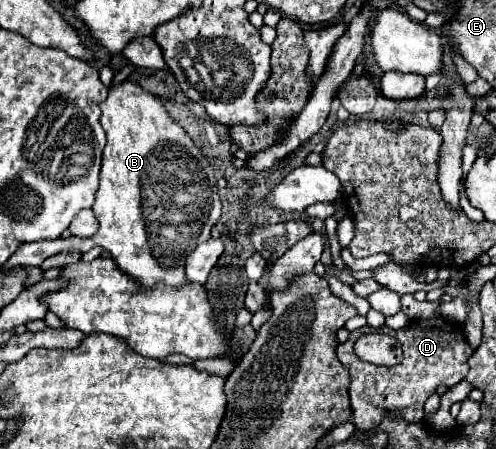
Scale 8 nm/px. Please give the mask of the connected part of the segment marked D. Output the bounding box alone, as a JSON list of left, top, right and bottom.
[337,316,473,430]

